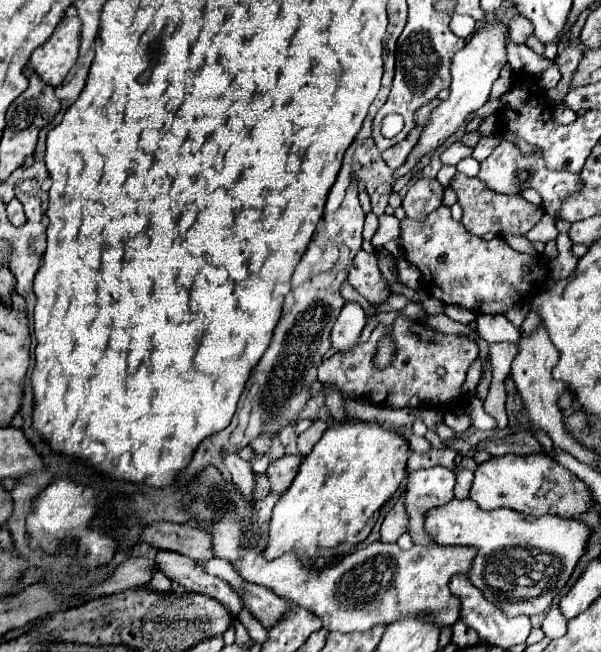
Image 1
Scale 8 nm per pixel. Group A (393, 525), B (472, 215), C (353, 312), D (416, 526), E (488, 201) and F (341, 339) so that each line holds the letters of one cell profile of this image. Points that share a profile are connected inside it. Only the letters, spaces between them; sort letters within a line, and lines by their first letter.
A
B E
C F
D

